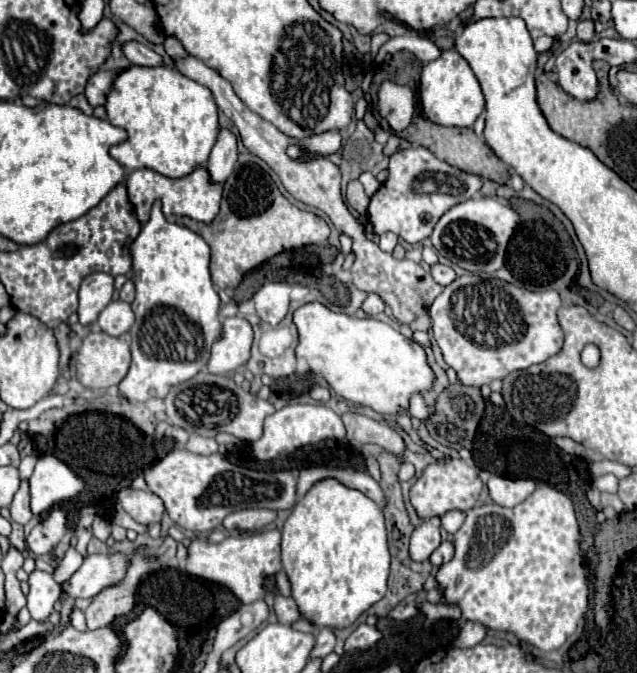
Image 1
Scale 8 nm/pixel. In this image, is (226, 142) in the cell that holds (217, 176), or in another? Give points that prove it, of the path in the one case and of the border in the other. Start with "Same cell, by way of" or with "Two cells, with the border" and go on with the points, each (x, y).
Same cell, by way of (218, 159)

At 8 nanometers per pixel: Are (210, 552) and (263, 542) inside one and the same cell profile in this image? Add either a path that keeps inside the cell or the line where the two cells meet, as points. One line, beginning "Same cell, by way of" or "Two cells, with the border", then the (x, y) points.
Same cell, by way of (222, 560)

